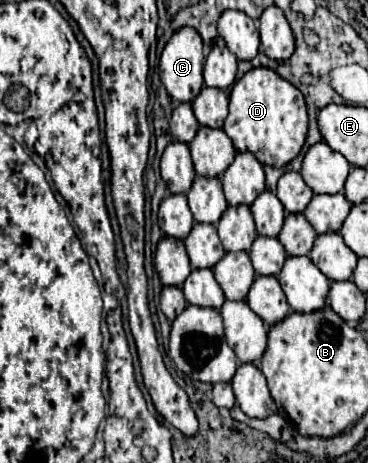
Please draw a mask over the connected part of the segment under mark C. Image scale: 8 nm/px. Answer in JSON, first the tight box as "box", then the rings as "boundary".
{"box":[159,26,203,102],"boundary":[[[183,26],[179,30],[173,32],[173,36],[169,38],[169,42],[163,48],[161,60],[159,60],[159,74],[161,74],[161,82],[167,88],[167,94],[175,100],[175,102],[191,102],[197,92],[203,88],[203,40],[199,36],[199,32],[191,26]]]}

